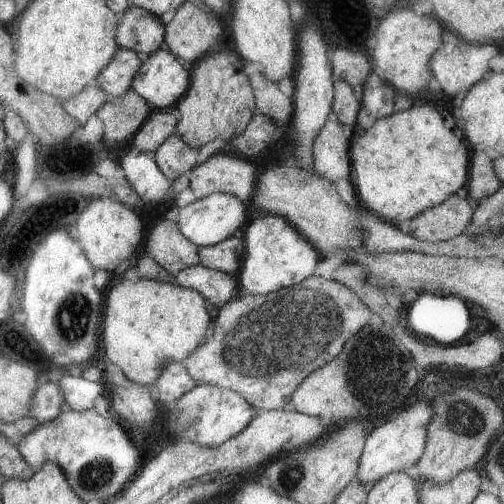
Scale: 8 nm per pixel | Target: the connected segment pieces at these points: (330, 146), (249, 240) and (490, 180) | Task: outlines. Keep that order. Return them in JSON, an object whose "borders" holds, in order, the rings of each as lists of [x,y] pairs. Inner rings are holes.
{"borders":[[[[327,118],[313,144],[315,169],[313,172],[333,183],[350,180],[350,136],[353,129],[342,126],[337,120]]],[[[253,215],[242,231],[245,257],[237,278],[240,291],[265,295],[296,286],[314,274],[316,264],[321,259],[319,252],[282,215]]],[[[476,151],[468,165],[467,198],[475,204],[494,194],[503,185],[494,172],[494,162],[484,151]]]]}

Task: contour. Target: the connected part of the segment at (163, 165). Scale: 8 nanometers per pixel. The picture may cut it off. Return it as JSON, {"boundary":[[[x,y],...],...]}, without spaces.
{"boundary":[[[174,134],[166,138],[158,147],[158,150],[152,154],[158,168],[170,182],[174,182],[181,174],[191,170],[198,164],[196,157],[198,151],[192,150],[190,146],[178,135]]]}

